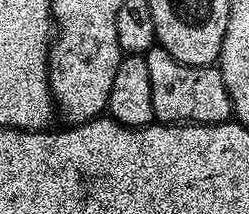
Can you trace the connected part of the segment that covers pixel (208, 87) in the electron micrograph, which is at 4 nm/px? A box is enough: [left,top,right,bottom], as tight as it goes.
[144,44,233,124]

